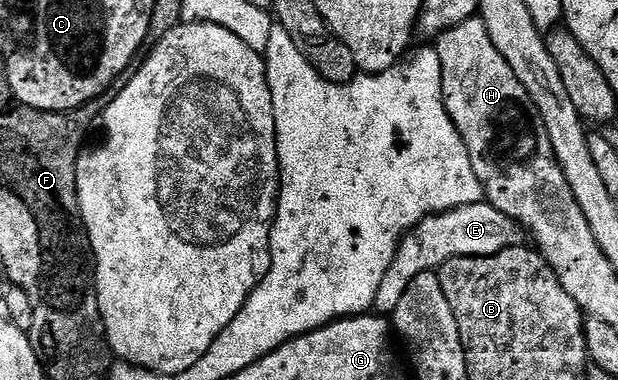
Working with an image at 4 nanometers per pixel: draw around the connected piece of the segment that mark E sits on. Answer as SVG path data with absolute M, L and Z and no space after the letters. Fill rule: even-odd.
M480 202L454 208L448 212L438 212L427 216L410 232L401 237L395 257L385 270L381 284L377 286L374 311L379 314L390 314L397 310L401 294L417 274L438 270L449 258L458 256L488 256L497 254L506 248L522 248L525 244L525 233L521 225L509 214L501 214L493 205Z

